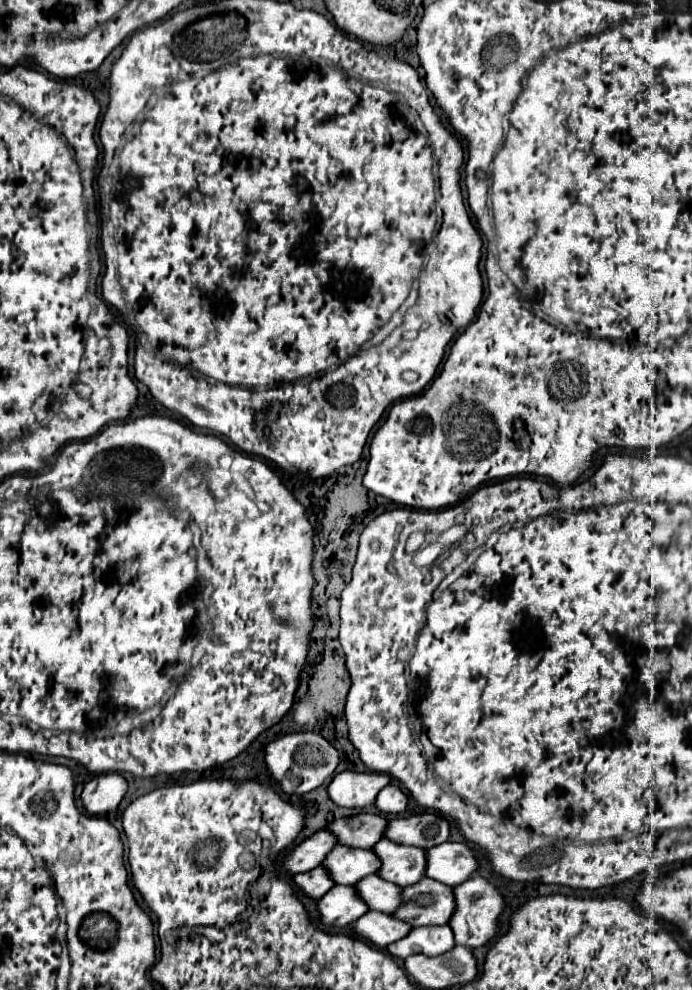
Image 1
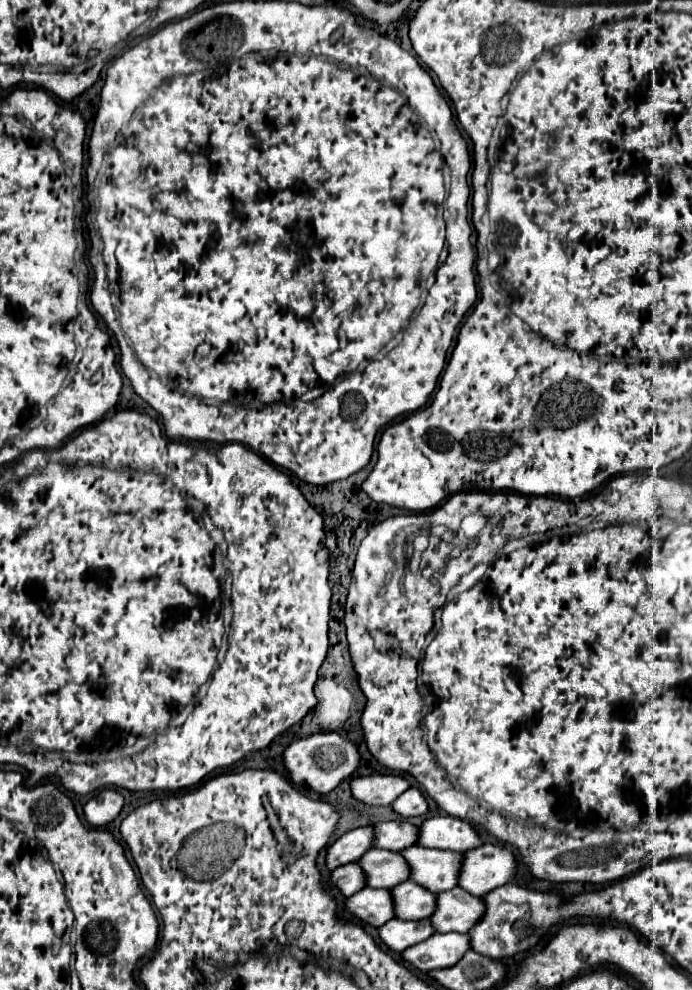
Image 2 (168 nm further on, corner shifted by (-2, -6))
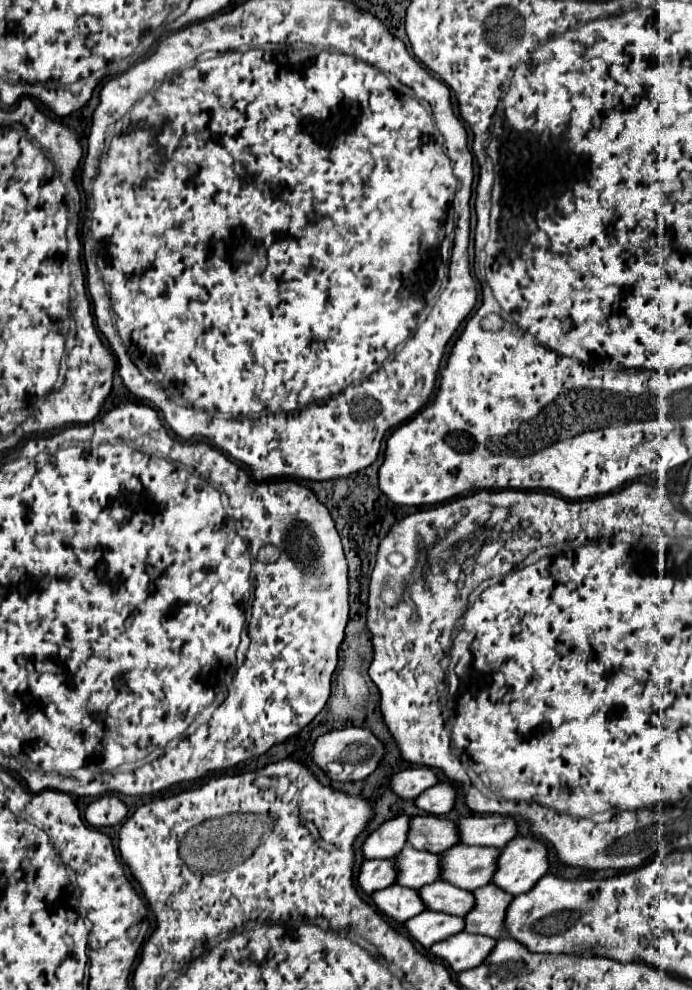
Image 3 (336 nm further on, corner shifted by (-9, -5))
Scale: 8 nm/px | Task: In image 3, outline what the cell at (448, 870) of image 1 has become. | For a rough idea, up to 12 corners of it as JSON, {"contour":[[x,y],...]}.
{"contour":[[517,836],[501,848],[491,884],[531,890],[549,862],[545,844]]}

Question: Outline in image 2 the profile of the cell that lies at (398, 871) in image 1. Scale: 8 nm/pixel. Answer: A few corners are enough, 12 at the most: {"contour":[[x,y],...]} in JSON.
{"contour":[[402,851],[412,881],[432,893],[458,885],[464,853]]}

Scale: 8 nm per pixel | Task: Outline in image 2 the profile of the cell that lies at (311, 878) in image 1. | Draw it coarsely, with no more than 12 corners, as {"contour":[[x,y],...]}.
{"contour":[[358,863],[332,871],[332,883],[342,895],[352,897],[366,887]]}

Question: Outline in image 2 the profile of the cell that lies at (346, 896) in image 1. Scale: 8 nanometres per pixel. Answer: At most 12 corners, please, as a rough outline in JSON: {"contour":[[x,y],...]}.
{"contour":[[366,887],[348,897],[346,909],[382,927],[396,917],[386,889]]}

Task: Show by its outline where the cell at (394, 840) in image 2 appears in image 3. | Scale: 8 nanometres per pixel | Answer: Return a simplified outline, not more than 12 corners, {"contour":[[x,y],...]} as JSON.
{"contour":[[415,816],[407,844],[439,854],[457,844],[455,824]]}

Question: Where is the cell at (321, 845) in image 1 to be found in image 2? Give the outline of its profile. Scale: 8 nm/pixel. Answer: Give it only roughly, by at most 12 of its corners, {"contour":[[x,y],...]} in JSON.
{"contour":[[374,827],[344,833],[328,847],[326,865],[358,861],[374,845]]}

